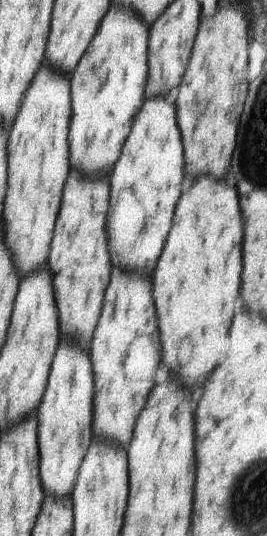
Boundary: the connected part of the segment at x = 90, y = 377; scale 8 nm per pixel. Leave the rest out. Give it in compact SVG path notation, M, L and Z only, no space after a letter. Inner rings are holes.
M72 342L60 343L46 395L38 409L40 476L46 495L69 498L75 491L79 472L95 438L95 378L90 348Z

